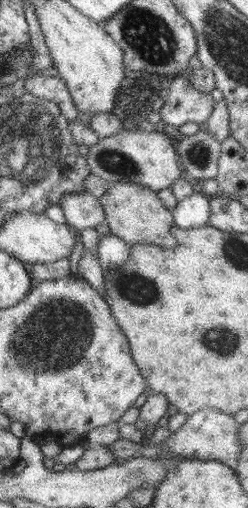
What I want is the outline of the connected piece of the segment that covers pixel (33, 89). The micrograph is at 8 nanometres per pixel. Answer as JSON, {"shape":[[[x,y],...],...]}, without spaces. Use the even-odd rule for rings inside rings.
{"shape":[[[44,74],[30,76],[30,78],[25,79],[25,89],[34,96],[54,101],[69,122],[79,120],[79,110],[76,108],[66,83],[59,76]]]}

